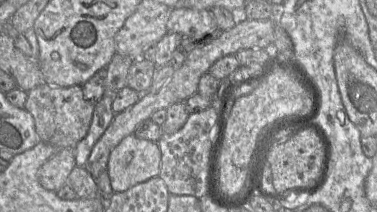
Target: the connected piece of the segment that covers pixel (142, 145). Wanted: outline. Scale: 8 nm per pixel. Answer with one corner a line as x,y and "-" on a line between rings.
130,134
111,151
107,171
113,192
159,176
161,151
157,142

